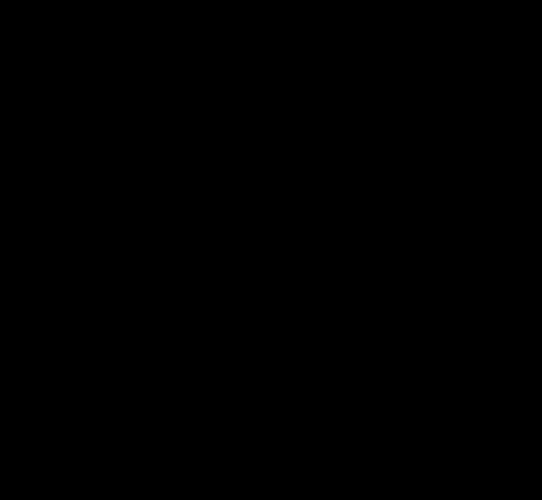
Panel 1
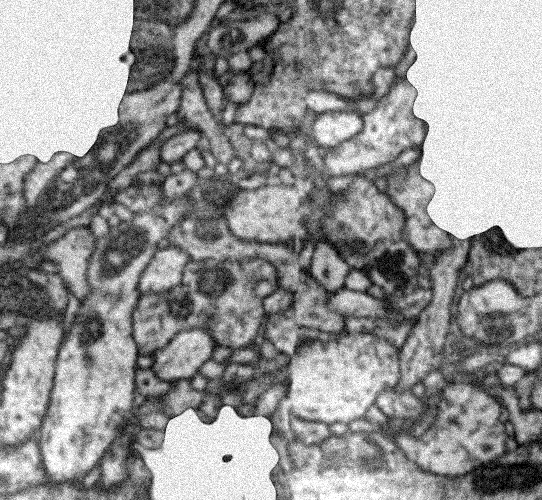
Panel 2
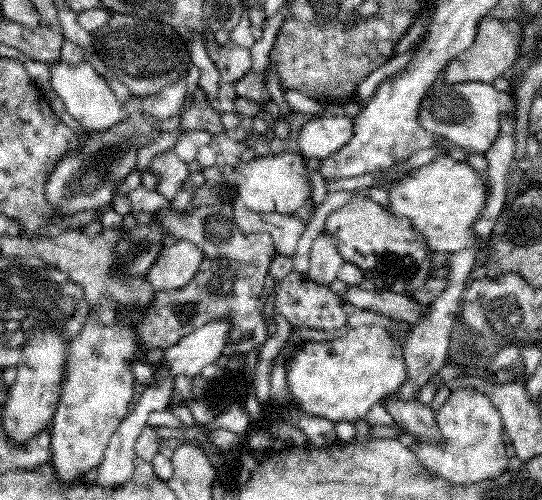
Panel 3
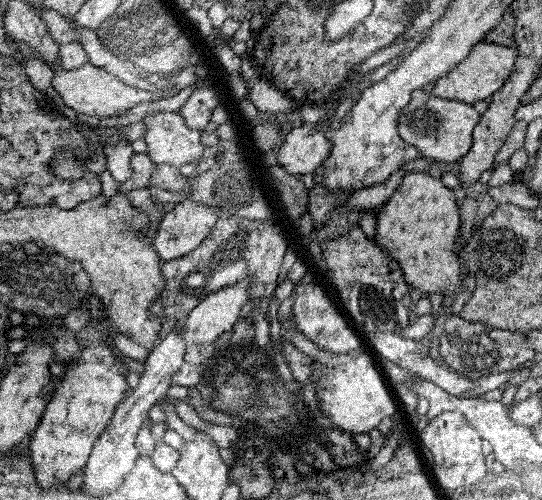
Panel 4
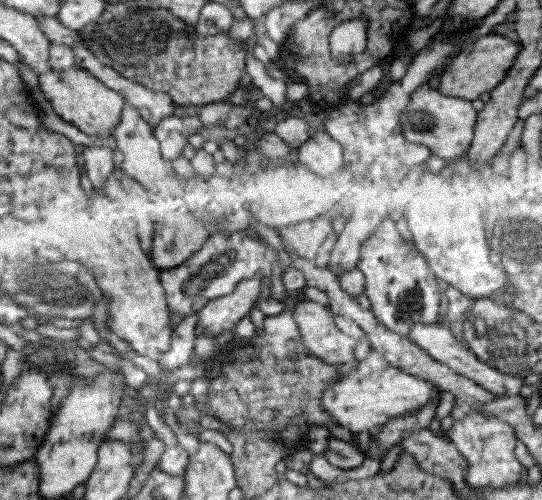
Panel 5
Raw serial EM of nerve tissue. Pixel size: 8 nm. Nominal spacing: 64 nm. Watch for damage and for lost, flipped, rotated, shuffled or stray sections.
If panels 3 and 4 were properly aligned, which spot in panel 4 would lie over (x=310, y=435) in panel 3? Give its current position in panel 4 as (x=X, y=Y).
(x=326, y=452)

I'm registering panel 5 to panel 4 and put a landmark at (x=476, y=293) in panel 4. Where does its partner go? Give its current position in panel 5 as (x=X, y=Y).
(x=500, y=280)

